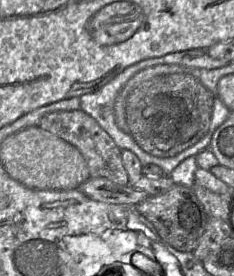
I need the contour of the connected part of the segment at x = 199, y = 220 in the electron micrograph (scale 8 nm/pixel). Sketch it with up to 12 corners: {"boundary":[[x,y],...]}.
{"boundary":[[178,184],[136,205],[163,241],[193,252],[208,216]]}

